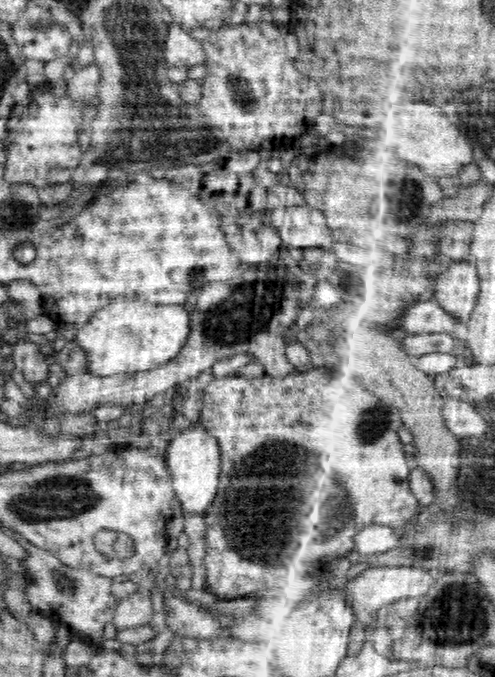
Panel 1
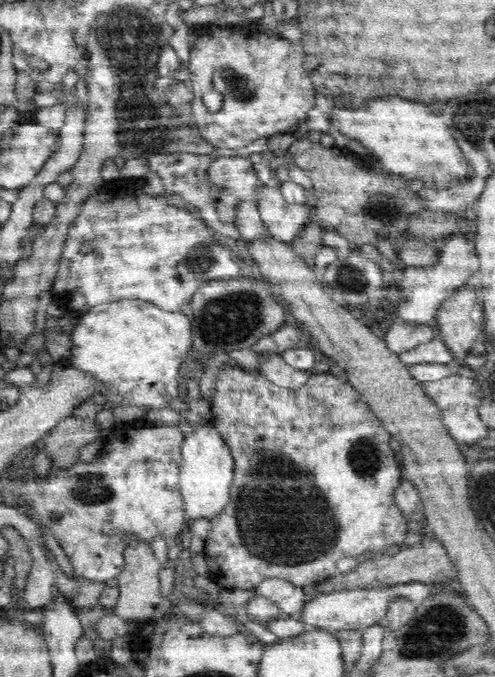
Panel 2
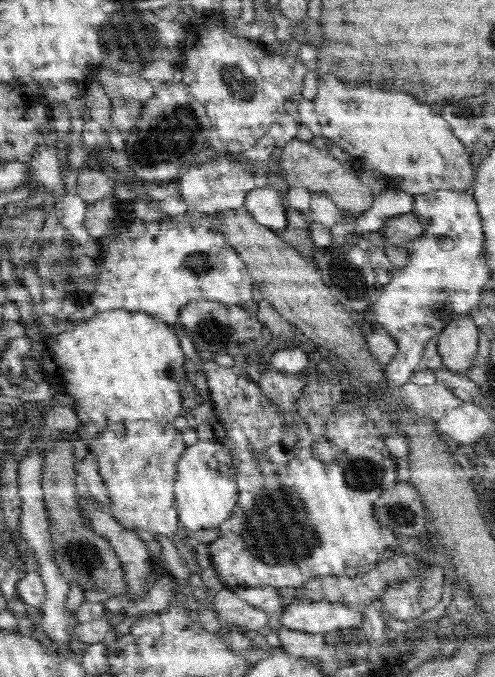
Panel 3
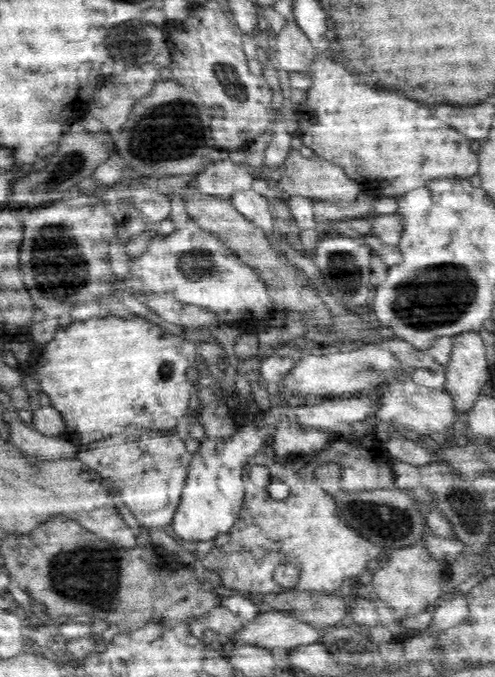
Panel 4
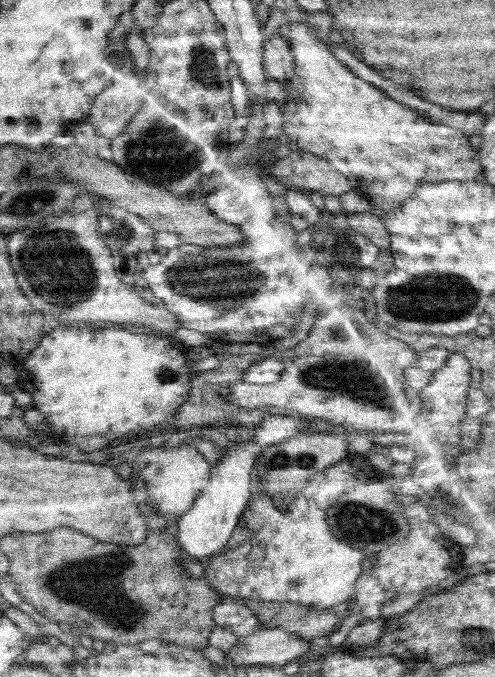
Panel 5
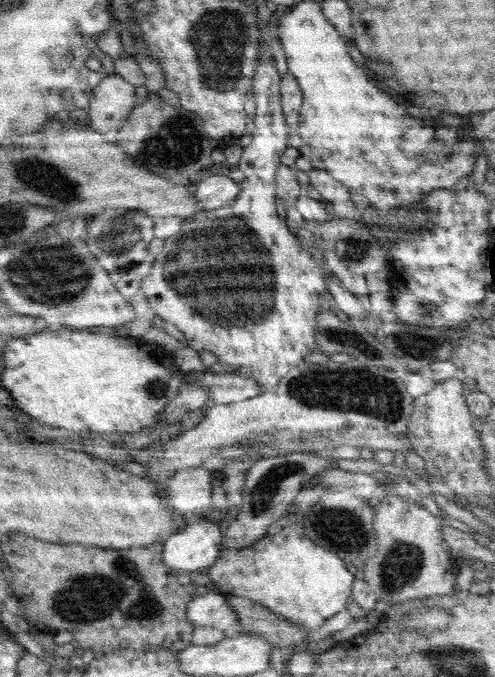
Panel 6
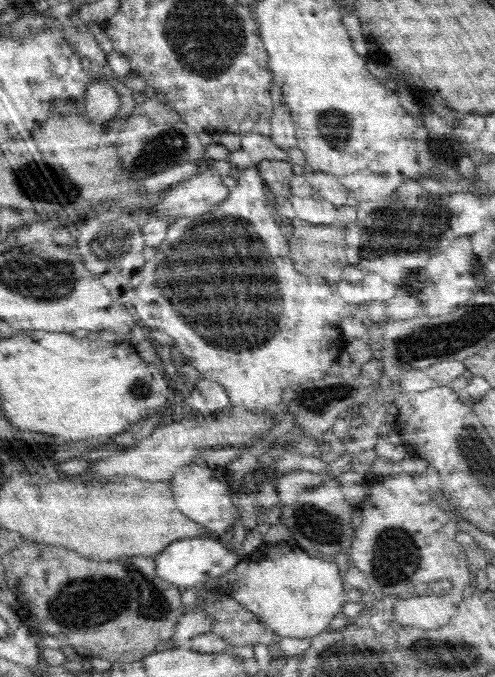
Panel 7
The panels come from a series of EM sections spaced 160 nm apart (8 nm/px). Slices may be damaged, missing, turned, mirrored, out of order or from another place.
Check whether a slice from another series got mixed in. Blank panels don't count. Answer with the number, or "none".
none

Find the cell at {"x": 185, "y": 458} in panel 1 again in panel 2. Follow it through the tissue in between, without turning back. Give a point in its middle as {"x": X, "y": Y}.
{"x": 207, "y": 465}

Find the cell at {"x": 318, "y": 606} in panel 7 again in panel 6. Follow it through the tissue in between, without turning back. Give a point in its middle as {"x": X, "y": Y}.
{"x": 288, "y": 574}

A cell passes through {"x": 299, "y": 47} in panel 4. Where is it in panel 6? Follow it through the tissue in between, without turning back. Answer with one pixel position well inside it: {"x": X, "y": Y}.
{"x": 292, "y": 96}

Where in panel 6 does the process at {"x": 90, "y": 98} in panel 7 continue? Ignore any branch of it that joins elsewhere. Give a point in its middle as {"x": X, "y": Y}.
{"x": 115, "y": 99}

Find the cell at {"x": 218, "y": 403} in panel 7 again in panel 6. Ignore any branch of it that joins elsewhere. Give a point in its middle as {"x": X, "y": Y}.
{"x": 224, "y": 390}

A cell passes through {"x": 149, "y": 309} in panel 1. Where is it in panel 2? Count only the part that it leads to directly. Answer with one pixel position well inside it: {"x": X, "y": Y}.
{"x": 135, "y": 347}

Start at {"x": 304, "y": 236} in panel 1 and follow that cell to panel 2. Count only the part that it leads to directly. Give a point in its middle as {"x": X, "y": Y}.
{"x": 283, "y": 220}

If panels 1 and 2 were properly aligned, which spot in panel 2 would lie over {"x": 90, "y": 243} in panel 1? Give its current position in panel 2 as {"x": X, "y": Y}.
{"x": 89, "y": 237}

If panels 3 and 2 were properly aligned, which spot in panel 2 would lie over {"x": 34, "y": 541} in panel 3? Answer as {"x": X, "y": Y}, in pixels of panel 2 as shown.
{"x": 36, "y": 540}

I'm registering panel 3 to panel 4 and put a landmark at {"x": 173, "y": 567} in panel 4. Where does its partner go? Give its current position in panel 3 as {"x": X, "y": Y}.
{"x": 174, "y": 564}

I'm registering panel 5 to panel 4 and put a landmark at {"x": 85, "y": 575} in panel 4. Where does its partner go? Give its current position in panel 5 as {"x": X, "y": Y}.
{"x": 85, "y": 574}

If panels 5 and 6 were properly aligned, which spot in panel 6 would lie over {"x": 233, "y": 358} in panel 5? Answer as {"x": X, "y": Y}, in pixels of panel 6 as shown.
{"x": 233, "y": 365}

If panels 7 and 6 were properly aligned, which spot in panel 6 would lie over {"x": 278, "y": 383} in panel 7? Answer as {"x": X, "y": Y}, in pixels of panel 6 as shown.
{"x": 284, "y": 379}

